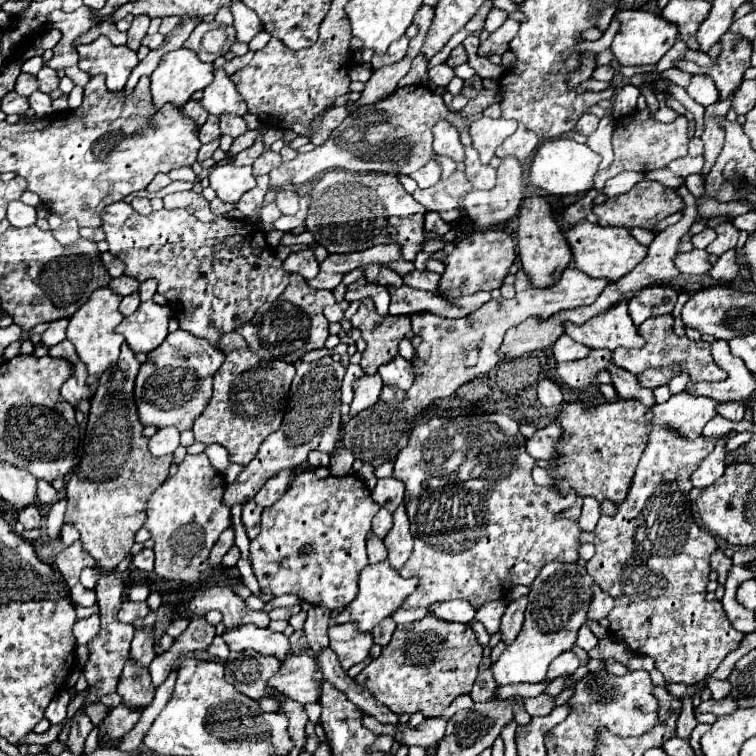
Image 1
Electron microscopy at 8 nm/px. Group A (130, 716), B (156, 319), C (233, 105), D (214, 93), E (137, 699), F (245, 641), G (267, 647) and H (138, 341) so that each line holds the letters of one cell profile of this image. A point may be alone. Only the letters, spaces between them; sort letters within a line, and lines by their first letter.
A
B H
C D
E
F G

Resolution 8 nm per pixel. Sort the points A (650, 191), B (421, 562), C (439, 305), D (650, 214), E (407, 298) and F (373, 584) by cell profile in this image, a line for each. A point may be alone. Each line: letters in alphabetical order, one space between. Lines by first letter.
A D
B
C E
F

